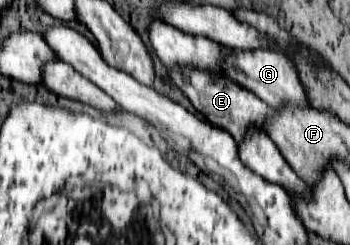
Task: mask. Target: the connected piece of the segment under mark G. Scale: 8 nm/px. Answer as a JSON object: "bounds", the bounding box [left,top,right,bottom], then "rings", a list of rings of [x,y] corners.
{"bounds":[226,50,308,108],"rings":[[[232,50],[228,56],[228,62],[226,62],[226,70],[234,82],[238,82],[242,88],[254,92],[260,100],[264,100],[272,108],[276,108],[276,104],[284,104],[284,100],[292,100],[292,104],[296,104],[296,100],[308,100],[308,96],[304,92],[304,84],[300,82],[294,62],[290,62],[280,52],[272,52],[272,50],[238,52],[238,50]]]}

